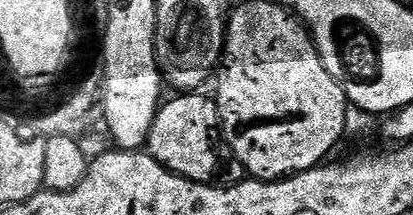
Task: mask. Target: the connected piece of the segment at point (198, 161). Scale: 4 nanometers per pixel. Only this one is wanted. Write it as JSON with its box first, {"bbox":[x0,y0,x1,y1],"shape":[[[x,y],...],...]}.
{"bbox":[147,92,227,184],"shape":[[[181,92],[158,109],[151,124],[147,153],[159,164],[192,182],[206,184],[221,170],[221,161],[227,158],[225,136],[219,116],[219,108],[212,97],[205,92]]]}

